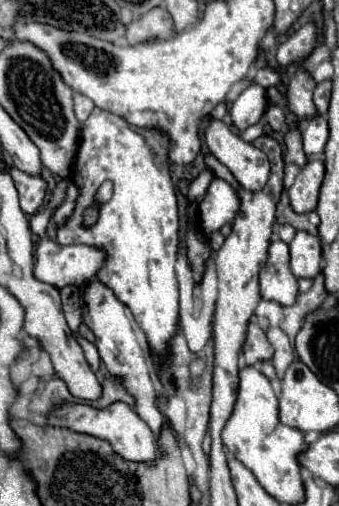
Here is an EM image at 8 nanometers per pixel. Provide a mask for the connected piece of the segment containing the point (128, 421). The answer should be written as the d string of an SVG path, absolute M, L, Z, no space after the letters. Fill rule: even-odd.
M64 403L62 407L54 409L50 413L50 425L56 427L68 427L76 433L88 433L92 437L98 439L106 439L112 449L126 461L156 461L158 451L156 451L156 443L152 437L152 431L148 429L148 425L136 415L136 411L124 403L112 403L108 409L94 409L90 405L72 405L72 403Z

